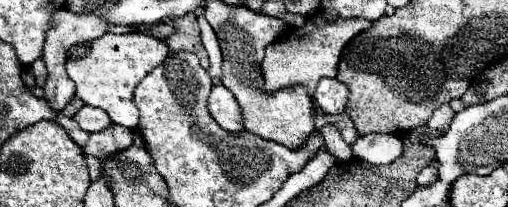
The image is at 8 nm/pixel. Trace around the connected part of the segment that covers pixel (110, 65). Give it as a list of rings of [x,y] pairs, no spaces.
[[[105,34],[89,44],[89,52],[81,60],[69,60],[67,74],[75,82],[75,94],[89,106],[103,108],[111,122],[129,130],[137,128],[139,112],[133,102],[135,86],[167,58],[169,46],[163,40],[145,34]]]

